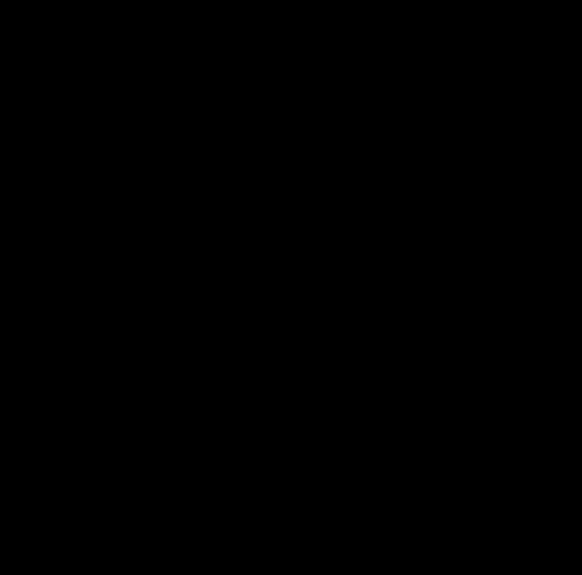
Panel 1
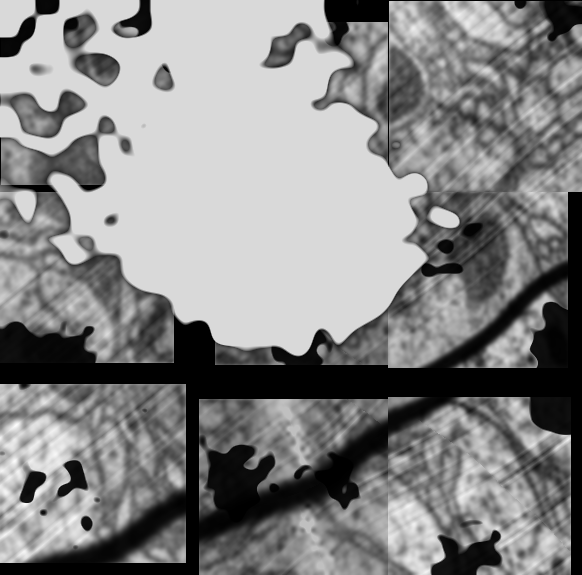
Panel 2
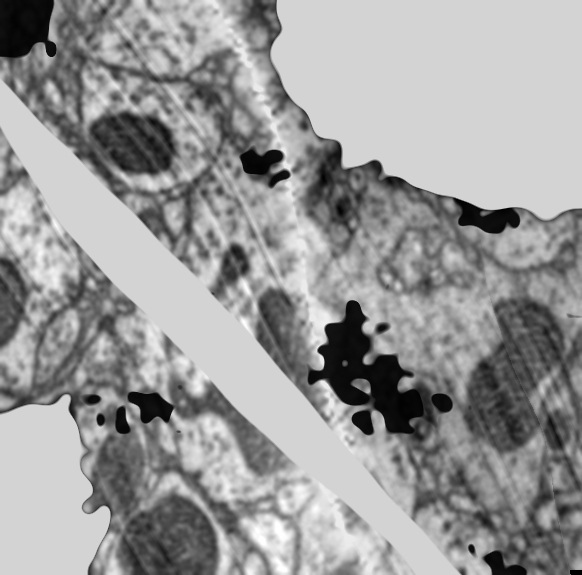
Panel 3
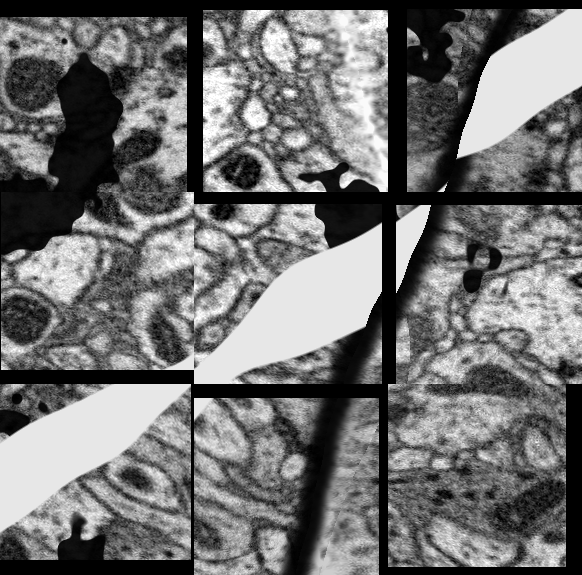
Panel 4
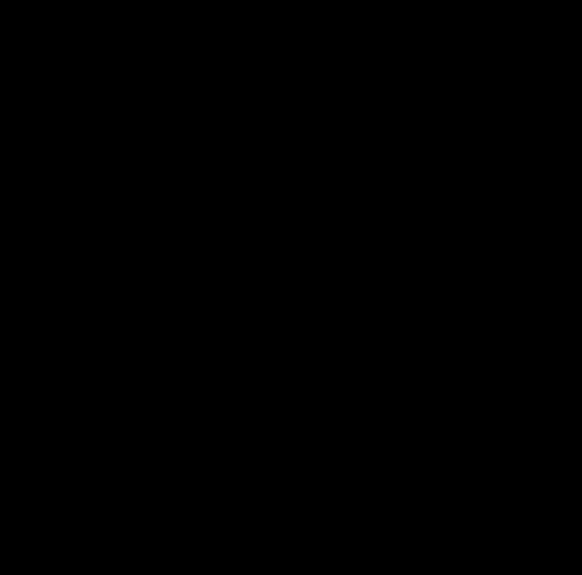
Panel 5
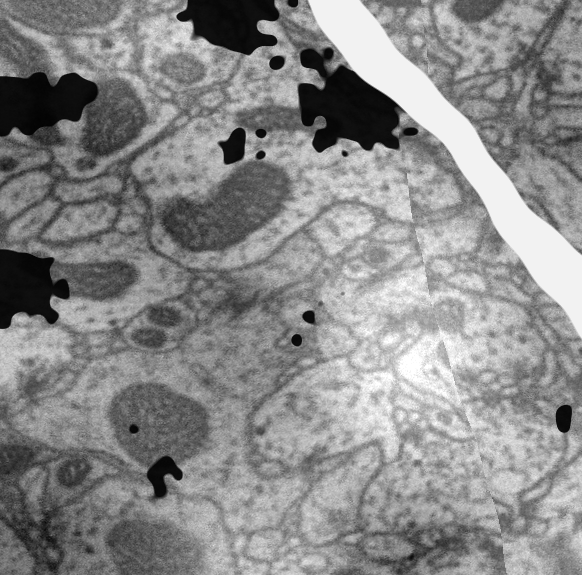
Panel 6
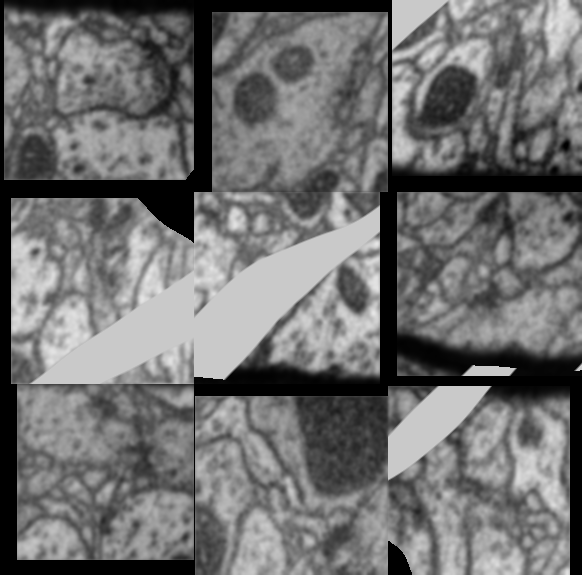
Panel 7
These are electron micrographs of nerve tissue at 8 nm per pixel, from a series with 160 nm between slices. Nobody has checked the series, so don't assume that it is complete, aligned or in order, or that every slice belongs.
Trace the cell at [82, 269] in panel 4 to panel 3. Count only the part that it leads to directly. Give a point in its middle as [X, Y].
[275, 534]

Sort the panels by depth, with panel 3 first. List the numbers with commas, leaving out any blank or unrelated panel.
3, 6, 7, 2, 4

